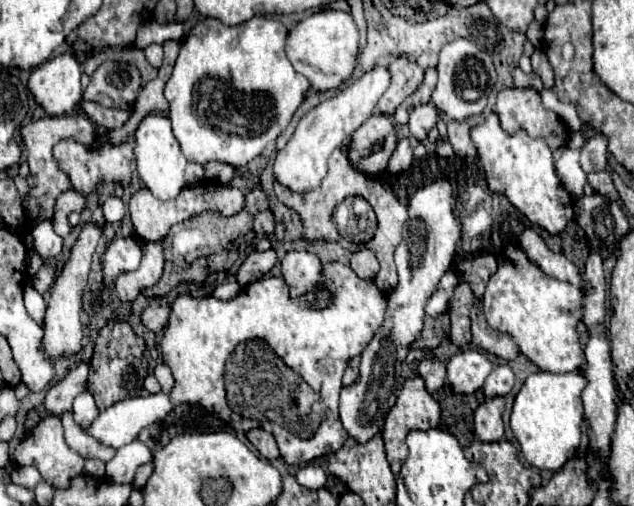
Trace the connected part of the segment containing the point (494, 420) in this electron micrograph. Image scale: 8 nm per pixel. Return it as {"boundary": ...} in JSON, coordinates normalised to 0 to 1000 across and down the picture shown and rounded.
{"boundary":[[[793,785],[768,789],[762,800],[752,804],[752,812],[749,812],[749,856],[762,875],[787,872],[793,864],[793,828],[790,828],[793,808],[797,808]]]}

